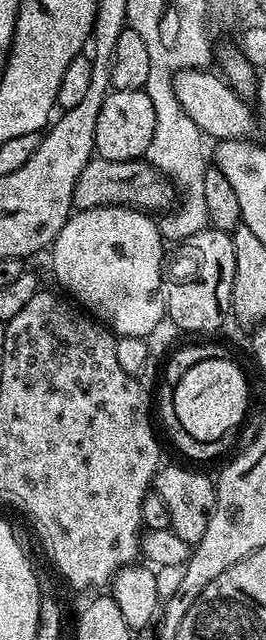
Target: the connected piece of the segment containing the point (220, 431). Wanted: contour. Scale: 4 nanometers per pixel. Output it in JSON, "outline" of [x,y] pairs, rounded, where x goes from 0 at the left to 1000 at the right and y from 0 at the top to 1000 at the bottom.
{"outline":[[[876,561],[771,563],[677,591],[677,597],[647,606],[658,628],[662,648],[695,673],[722,678],[726,684],[805,689],[835,683],[861,683],[876,669],[925,650],[925,630],[940,625],[940,613],[925,608],[925,588],[895,569],[876,569]]]}

